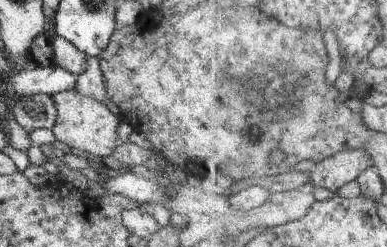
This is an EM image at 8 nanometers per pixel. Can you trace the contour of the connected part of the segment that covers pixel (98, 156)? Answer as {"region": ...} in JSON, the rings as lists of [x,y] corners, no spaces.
{"region":[[[72,89],[62,91],[53,97],[57,115],[51,131],[55,140],[66,144],[68,150],[72,152],[76,150],[99,165],[110,162],[111,153],[119,144],[116,128],[121,121],[120,116],[112,114],[102,102],[78,94]]]}

